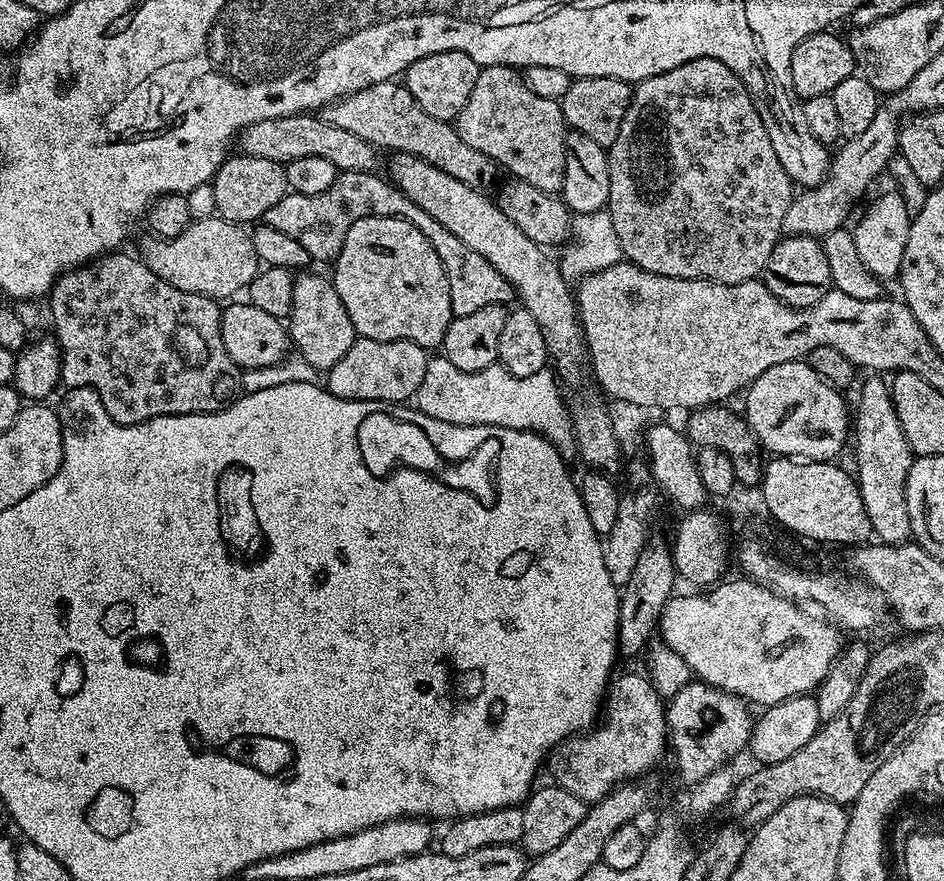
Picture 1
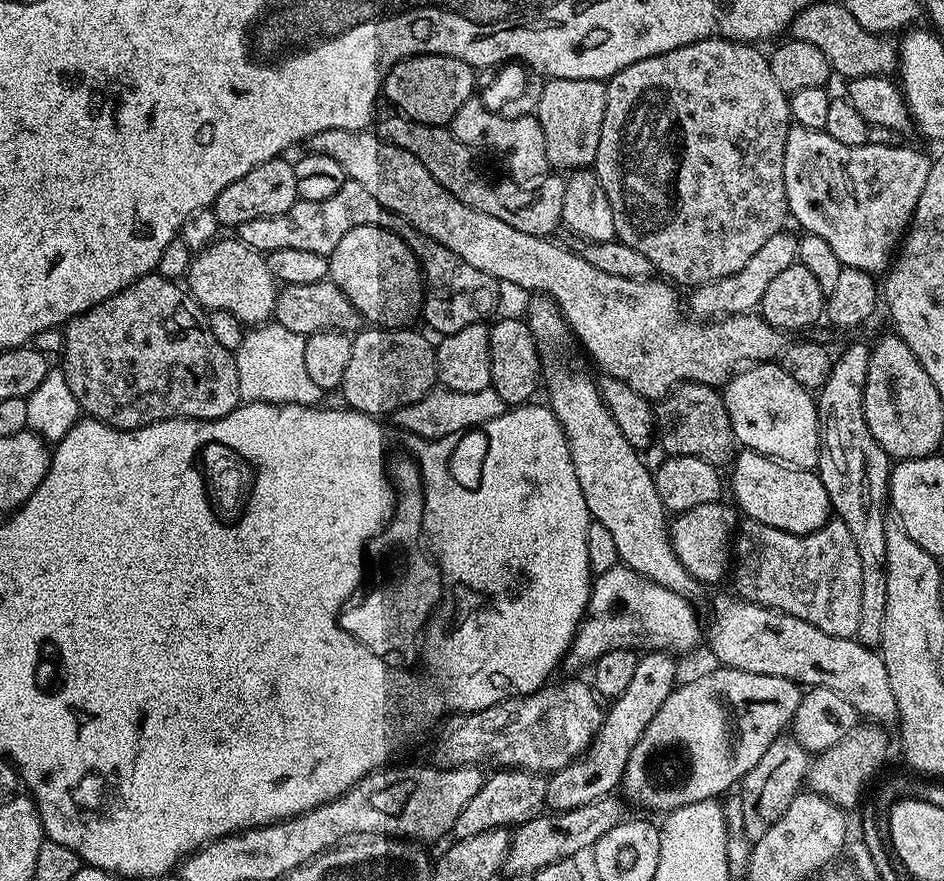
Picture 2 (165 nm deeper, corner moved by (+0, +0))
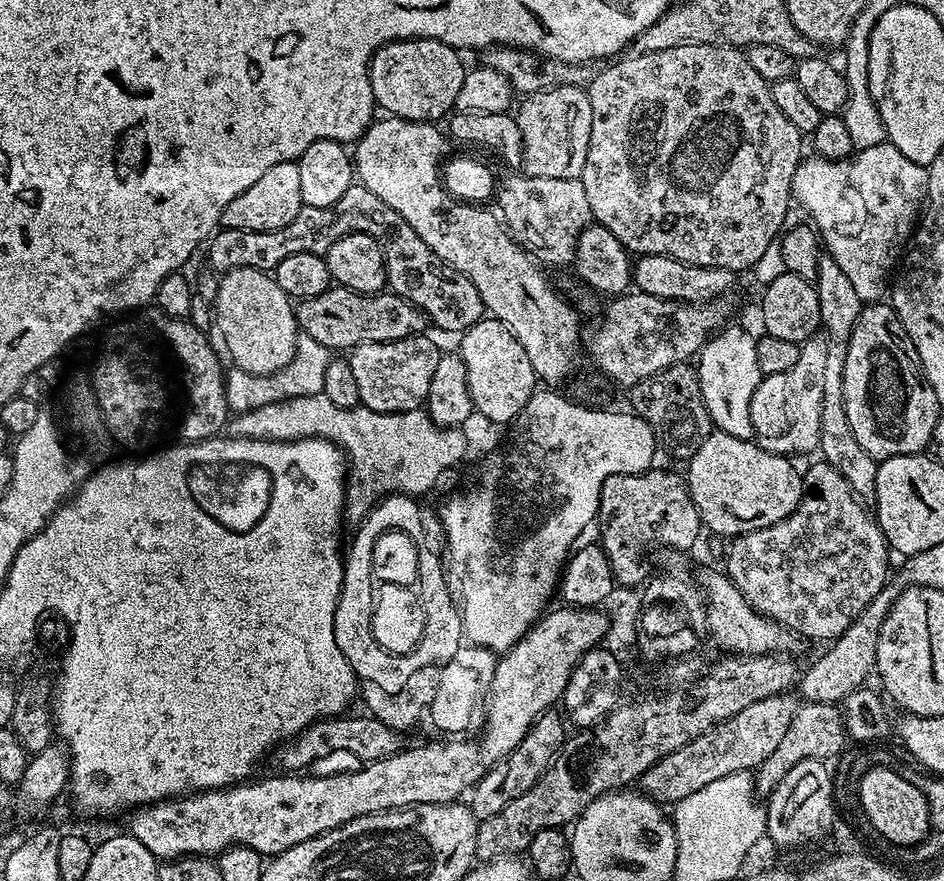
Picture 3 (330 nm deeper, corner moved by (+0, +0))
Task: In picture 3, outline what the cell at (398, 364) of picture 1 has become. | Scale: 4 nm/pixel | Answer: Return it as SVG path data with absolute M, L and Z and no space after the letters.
M428 334L402 338L394 342L366 342L351 349L347 357L350 370L354 370L354 382L358 382L360 404L372 412L415 412L428 399L430 378L434 378L434 370L438 366L441 349L436 349L434 341Z

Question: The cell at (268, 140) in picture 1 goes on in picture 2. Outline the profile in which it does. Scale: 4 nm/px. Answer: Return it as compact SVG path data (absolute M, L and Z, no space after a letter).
M322 130L322 134L314 134L306 141L306 148L308 152L334 158L334 162L344 168L345 177L358 182L369 194L374 194L374 198L378 198L378 202L382 202L386 210L406 218L410 226L434 238L434 242L442 242L446 250L454 250L454 254L458 254L458 258L465 262L470 262L470 266L490 274L505 285L508 283L516 288L525 288L528 294L552 297L552 301L564 315L571 335L580 339L581 346L592 355L593 362L601 364L607 375L626 382L630 390L638 390L638 394L642 394L650 402L663 401L671 389L685 382L723 386L741 366L772 362L781 355L776 348L776 336L781 329L770 326L763 316L726 316L711 322L689 318L682 311L681 301L680 304L676 301L677 289L671 283L660 278L635 280L605 274L603 270L590 266L590 262L579 251L571 252L570 249L555 244L555 239L522 234L522 230L514 230L514 226L501 222L490 214L482 214L482 210L474 210L466 206L466 202L458 202L458 198L446 191L434 178L434 174L430 174L430 170L426 170L426 166L422 166L422 162L418 162L414 154L410 154L410 150L402 150L402 146L386 142L375 131Z

